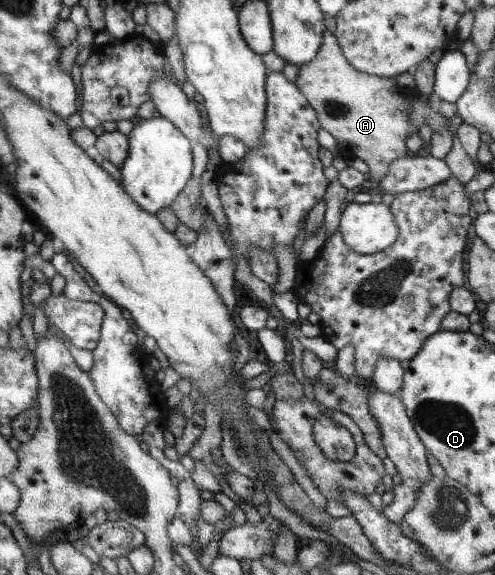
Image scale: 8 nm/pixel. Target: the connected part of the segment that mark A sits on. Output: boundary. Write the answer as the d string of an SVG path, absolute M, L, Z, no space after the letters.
M328 30L323 34L323 43L313 61L298 68L297 82L299 91L305 96L309 106L315 110L320 128L324 128L337 140L338 147L344 156L359 158L369 167L367 172L370 184L378 185L386 177L391 164L399 158L405 158L409 154L406 143L407 138L415 132L419 132L418 126L410 120L410 104L407 95L410 90L401 89L395 79L380 78L374 75L361 73L355 70L341 51L335 34Z

